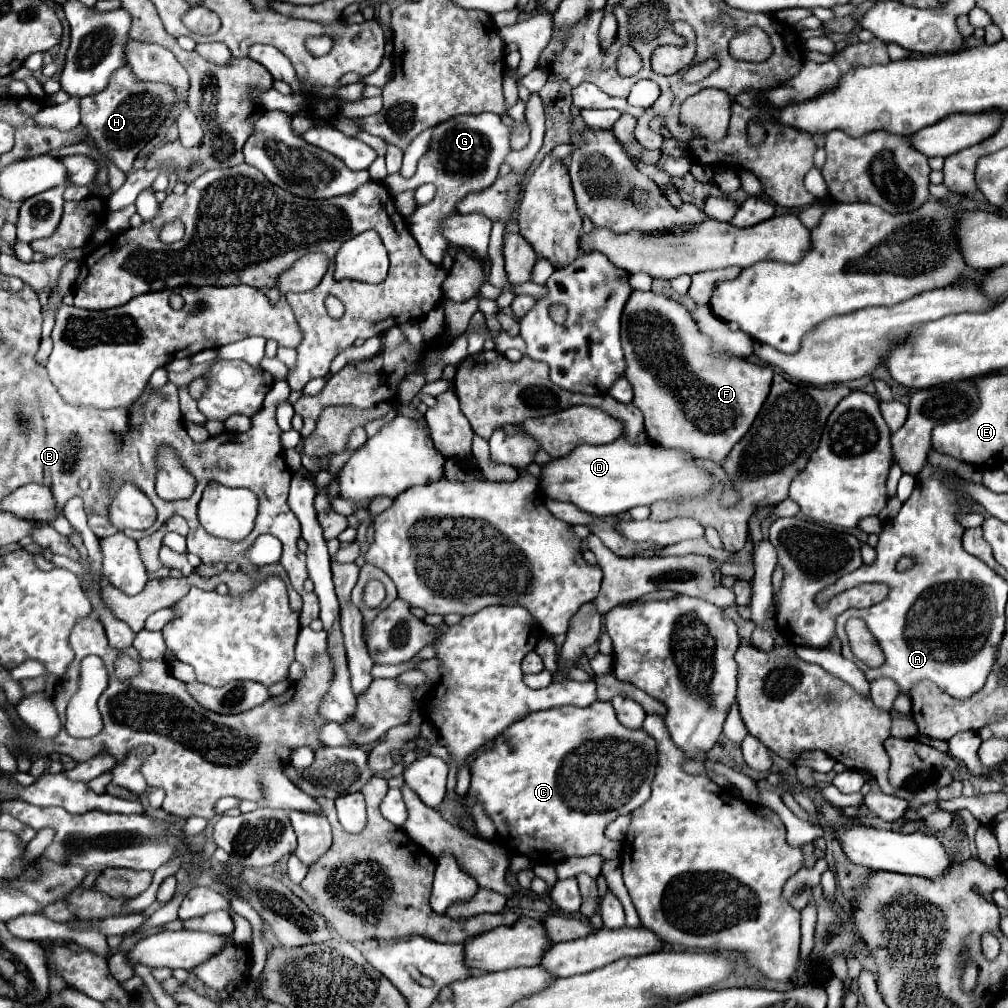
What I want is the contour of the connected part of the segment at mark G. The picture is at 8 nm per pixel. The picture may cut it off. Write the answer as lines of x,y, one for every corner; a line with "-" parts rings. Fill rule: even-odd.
463,114
455,116
433,128
431,148
419,160
417,172
413,178
403,182
401,190
415,190
423,182
431,182
437,188
435,198
429,203
418,206
407,218
407,228
411,236
417,240
421,252
433,262
441,264
441,258
447,250
445,238
439,234
439,222
455,212
455,204
469,192
479,192
489,188
503,164
505,156
511,152
509,148
509,128
501,122
497,114

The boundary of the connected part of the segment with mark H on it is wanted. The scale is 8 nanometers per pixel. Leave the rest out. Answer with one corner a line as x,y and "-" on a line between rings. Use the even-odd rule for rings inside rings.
129,66
115,70
105,90
99,94
81,98
81,126
87,130
87,138
93,140
95,148
117,168
129,172
133,166
135,156
147,144
165,116
171,112
173,104
179,98
175,96
173,88
163,82
139,82
135,80

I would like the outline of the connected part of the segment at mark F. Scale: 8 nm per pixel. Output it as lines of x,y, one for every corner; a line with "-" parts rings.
641,290
631,292
621,318
621,346
627,362
625,378
631,382
635,392
633,404
645,416
645,432
649,442
661,448
689,452
695,458
721,462
727,452
747,434
771,388
773,370
769,366
757,366
749,360
727,356
711,358
709,338
699,332
687,308
663,294

